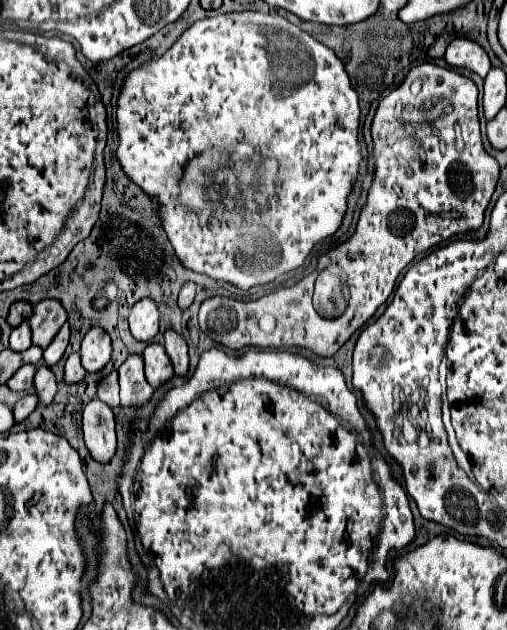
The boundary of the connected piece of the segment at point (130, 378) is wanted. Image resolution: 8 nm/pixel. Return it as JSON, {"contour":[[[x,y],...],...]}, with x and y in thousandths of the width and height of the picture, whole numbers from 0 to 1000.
{"contour":[[[254,563],[250,573],[235,583],[235,611],[239,611],[239,646],[282,646],[298,627],[302,614],[282,595],[282,567]]]}

